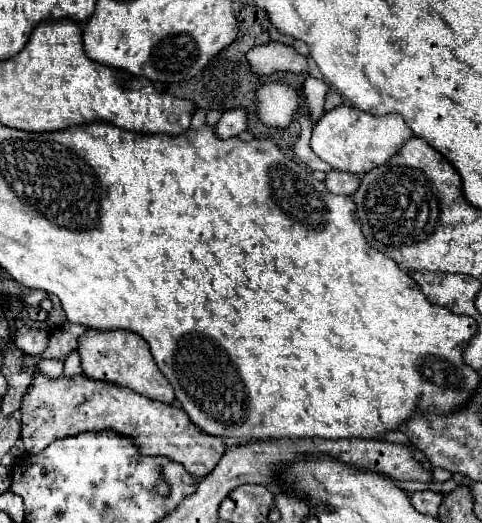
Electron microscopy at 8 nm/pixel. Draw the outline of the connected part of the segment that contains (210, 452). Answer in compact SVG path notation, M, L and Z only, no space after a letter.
M36 373L34 385L28 389L28 393L22 401L20 413L22 413L22 441L24 441L26 451L30 451L30 453L40 453L52 441L62 439L62 437L70 437L70 435L82 433L82 431L114 431L118 435L130 437L140 447L140 453L164 455L174 463L182 463L184 469L198 479L206 477L218 465L220 457L224 455L224 443L226 441L222 437L212 437L212 435L204 433L198 425L194 425L186 417L186 413L180 407L148 401L146 397L142 397L130 389L122 389L122 387L106 383L106 381L92 381L84 375L78 375L74 379L60 377L58 381L50 381L48 377Z

